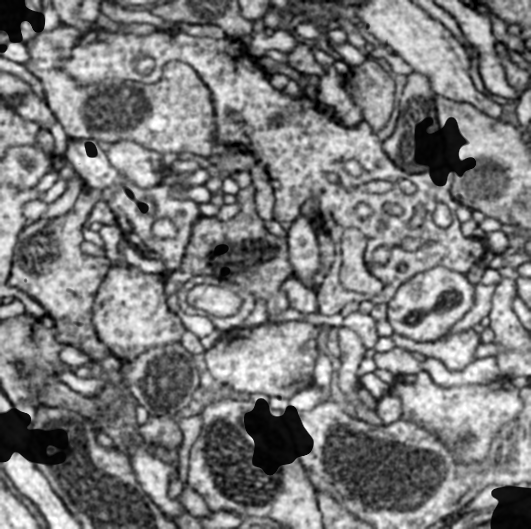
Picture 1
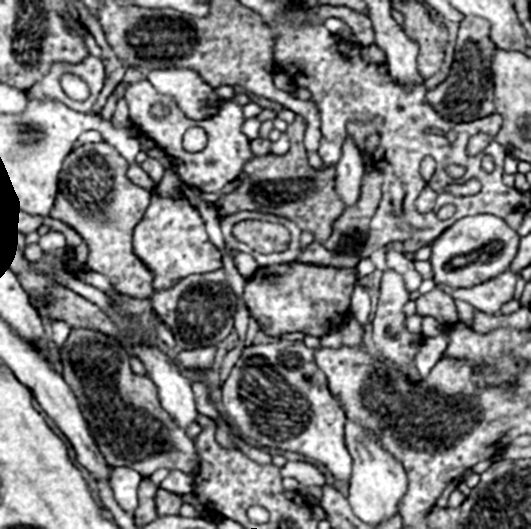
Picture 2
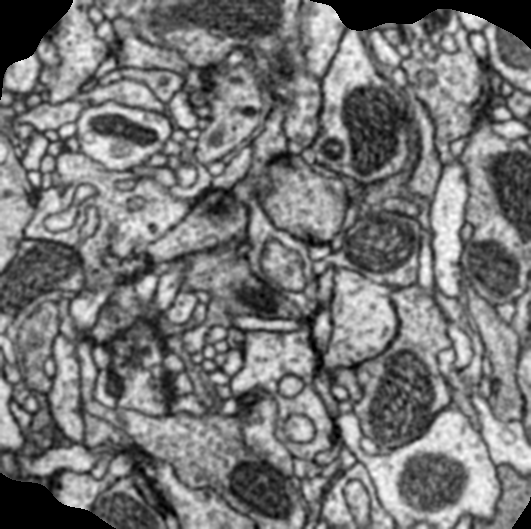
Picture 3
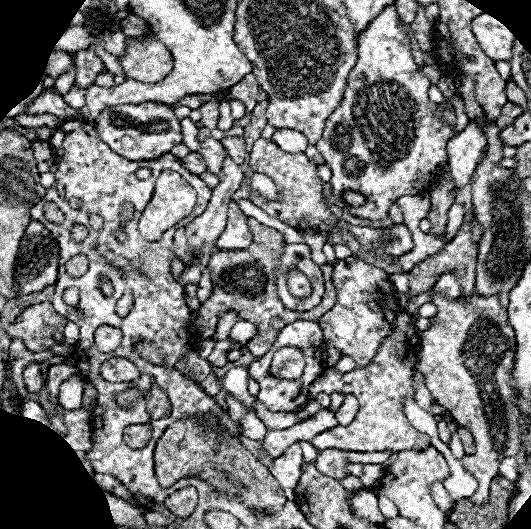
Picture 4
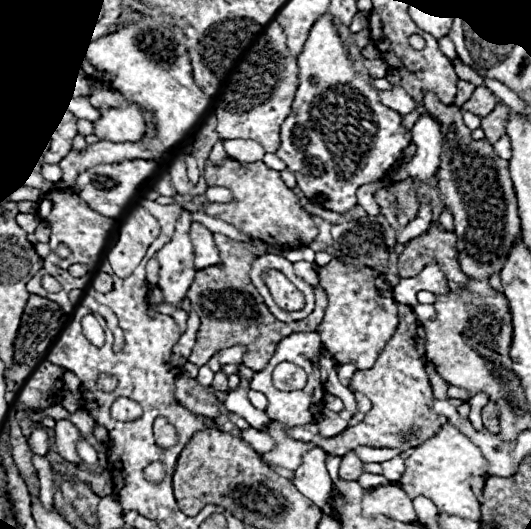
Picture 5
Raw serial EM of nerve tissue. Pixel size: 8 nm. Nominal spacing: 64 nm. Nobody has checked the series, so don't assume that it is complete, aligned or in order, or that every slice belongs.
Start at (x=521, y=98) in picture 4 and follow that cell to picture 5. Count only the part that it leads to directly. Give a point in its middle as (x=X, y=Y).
(x=468, y=73)

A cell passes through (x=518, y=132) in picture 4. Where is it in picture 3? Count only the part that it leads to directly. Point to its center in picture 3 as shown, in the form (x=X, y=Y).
(x=521, y=103)

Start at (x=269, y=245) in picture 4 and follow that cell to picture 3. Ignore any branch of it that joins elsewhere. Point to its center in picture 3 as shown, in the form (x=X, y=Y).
(x=233, y=287)

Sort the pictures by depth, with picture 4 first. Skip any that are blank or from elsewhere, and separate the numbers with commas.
4, 5, 1, 2, 3

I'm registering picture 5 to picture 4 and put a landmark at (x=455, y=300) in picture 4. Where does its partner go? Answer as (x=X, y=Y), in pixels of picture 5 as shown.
(x=445, y=282)

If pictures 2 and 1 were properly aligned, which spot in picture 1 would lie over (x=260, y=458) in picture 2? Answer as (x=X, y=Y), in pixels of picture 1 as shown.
(x=229, y=521)

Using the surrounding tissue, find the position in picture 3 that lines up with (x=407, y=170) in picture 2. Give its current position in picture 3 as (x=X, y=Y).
(x=132, y=241)

